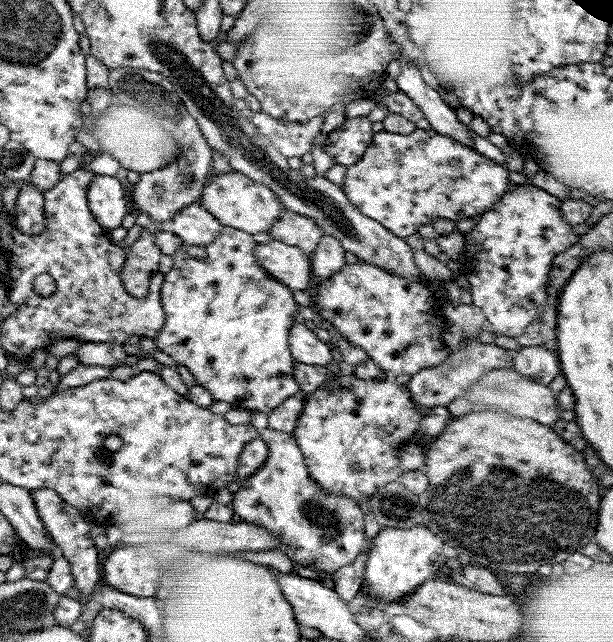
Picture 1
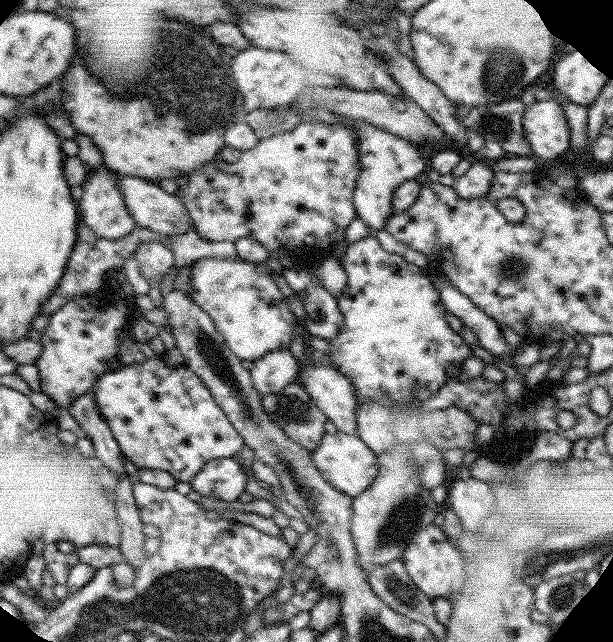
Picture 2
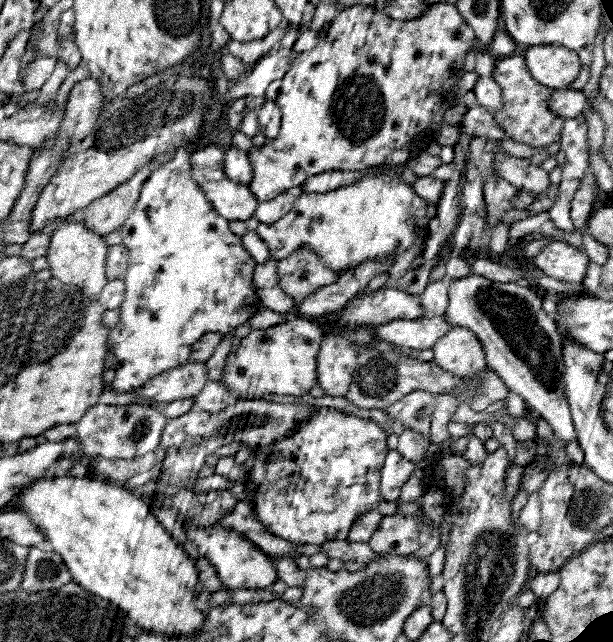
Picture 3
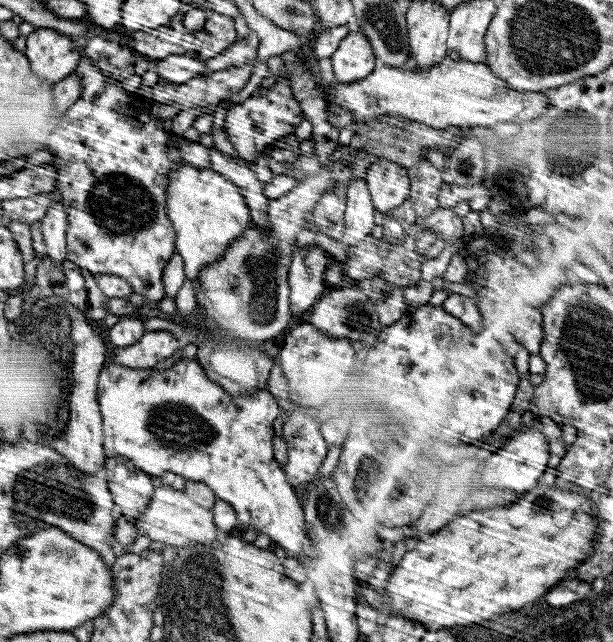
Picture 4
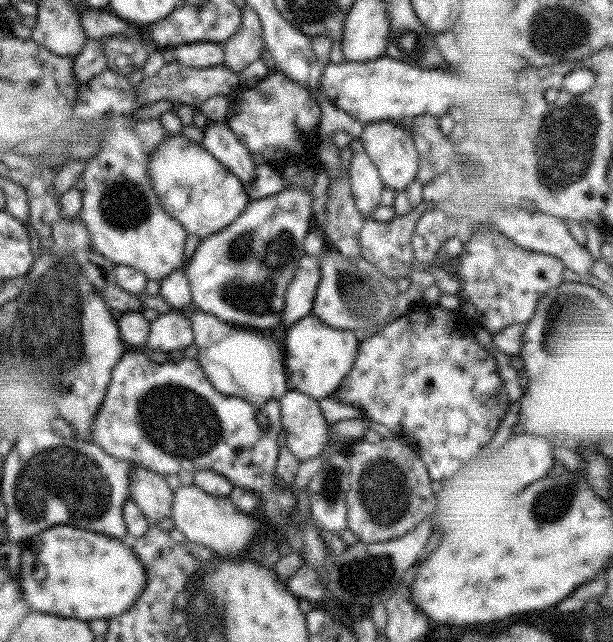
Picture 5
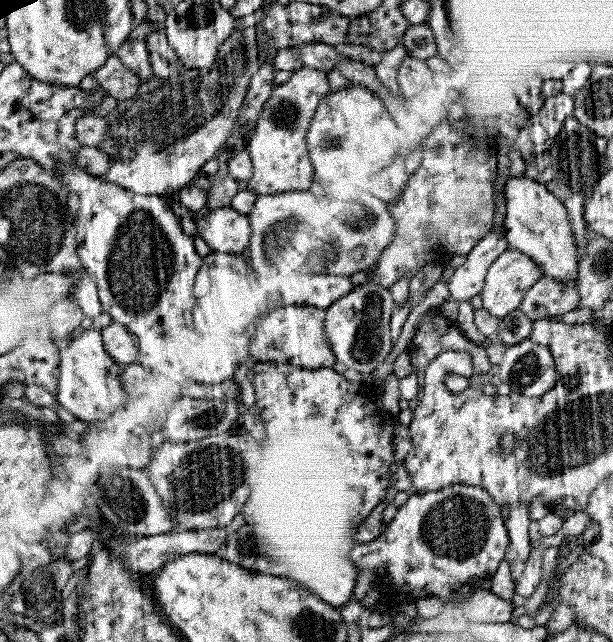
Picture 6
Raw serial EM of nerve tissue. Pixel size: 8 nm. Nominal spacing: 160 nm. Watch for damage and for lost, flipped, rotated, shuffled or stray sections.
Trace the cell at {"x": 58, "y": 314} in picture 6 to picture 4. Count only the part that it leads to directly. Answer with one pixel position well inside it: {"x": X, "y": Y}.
{"x": 130, "y": 489}

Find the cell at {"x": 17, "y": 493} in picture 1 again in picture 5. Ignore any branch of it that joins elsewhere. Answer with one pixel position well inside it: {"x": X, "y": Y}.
{"x": 58, "y": 29}

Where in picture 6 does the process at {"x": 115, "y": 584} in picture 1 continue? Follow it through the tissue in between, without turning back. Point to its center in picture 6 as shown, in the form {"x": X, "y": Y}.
{"x": 195, "y": 29}

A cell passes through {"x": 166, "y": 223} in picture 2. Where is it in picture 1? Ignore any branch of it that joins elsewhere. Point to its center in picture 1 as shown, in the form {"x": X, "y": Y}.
{"x": 503, "y": 389}

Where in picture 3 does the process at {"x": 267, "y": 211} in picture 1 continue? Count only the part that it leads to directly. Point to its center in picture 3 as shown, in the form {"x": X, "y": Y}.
{"x": 458, "y": 352}

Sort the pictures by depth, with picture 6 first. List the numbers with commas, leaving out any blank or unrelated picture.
6, 5, 4, 3, 2, 1

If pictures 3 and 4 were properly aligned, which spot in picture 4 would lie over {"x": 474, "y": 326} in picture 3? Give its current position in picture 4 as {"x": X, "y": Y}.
{"x": 371, "y": 178}

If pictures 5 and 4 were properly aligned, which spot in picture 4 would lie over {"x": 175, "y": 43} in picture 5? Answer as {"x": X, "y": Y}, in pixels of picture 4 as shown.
{"x": 168, "y": 52}

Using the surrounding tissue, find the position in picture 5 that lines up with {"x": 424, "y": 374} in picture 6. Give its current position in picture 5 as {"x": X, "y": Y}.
{"x": 418, "y": 263}

